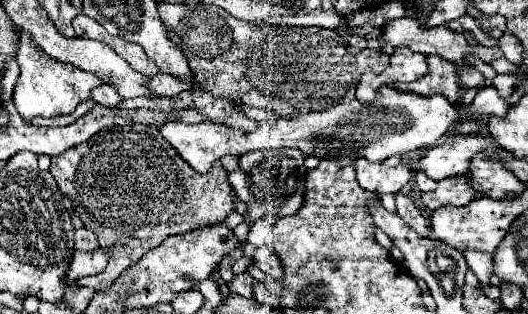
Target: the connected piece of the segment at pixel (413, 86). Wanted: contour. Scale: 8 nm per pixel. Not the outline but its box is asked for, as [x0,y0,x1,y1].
[394,54,462,104]

